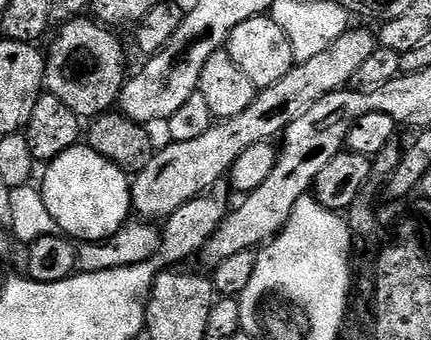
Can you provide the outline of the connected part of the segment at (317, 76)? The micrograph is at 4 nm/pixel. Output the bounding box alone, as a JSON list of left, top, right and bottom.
[131,25,378,221]

